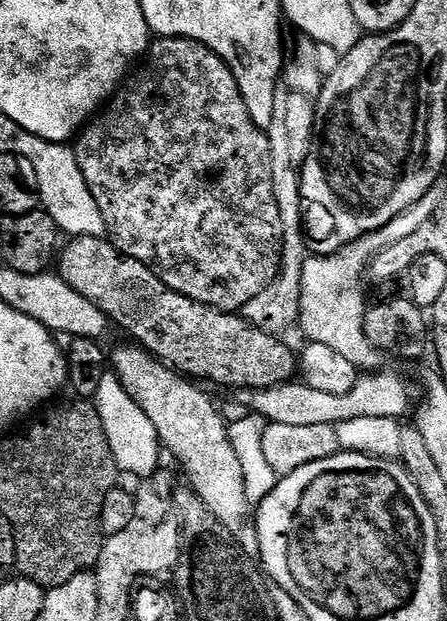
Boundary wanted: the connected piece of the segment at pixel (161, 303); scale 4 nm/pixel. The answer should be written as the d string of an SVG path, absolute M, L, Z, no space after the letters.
M74 236L68 243L60 249L55 264L63 282L95 302L116 327L118 324L134 336L134 341L162 364L194 381L210 380L237 390L270 388L294 379L299 360L280 335L259 330L240 314L220 312L171 290L143 262L121 253L112 239Z

